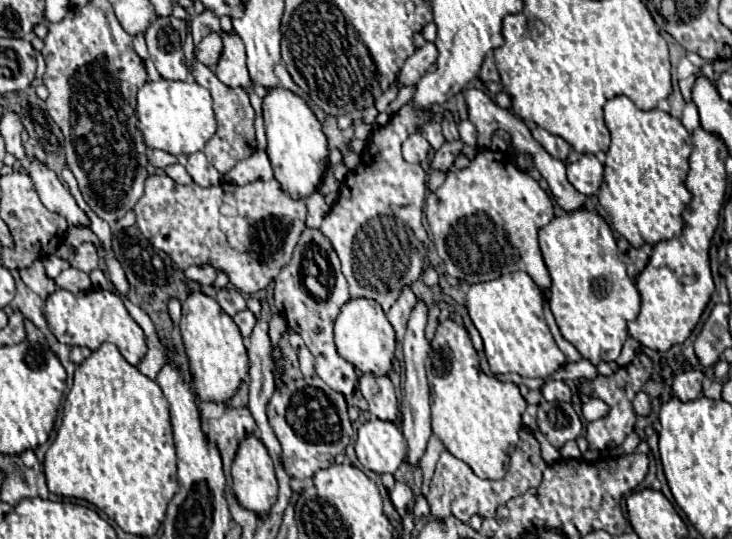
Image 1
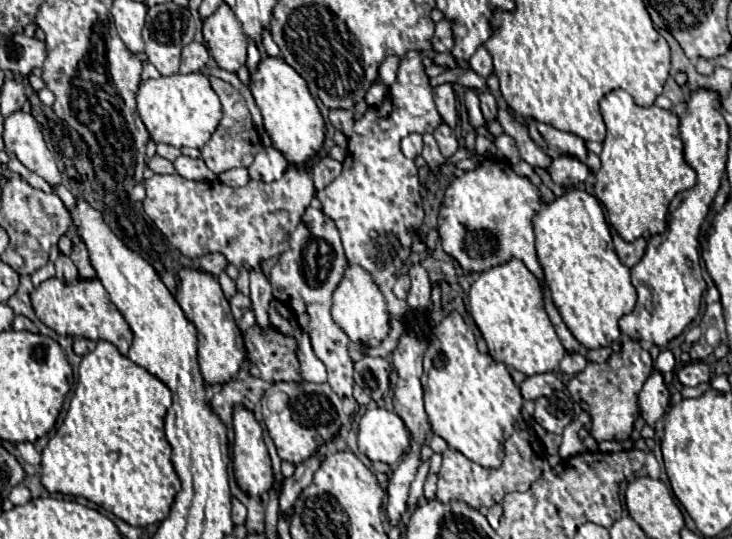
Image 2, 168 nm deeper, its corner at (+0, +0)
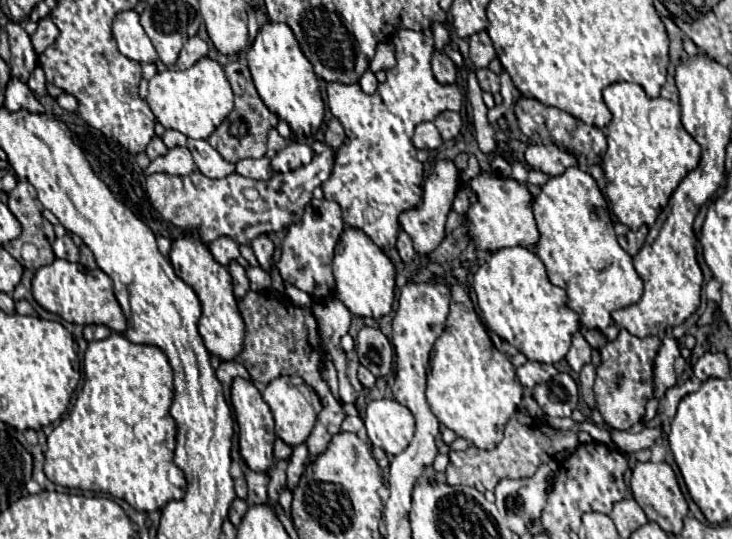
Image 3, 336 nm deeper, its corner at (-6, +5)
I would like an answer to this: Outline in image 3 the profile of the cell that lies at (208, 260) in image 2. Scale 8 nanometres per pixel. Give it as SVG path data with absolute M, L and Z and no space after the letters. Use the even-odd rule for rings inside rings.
M222 236L222 238L214 240L212 244L208 244L208 248L210 248L214 260L218 264L222 264L222 266L228 266L232 260L236 260L240 256L238 244L232 238L228 238L228 236Z

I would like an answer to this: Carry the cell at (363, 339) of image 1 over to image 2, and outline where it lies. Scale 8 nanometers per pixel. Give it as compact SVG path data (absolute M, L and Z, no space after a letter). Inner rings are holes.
M360 265L346 267L344 277L338 283L334 297L332 297L332 317L344 329L344 333L350 337L350 341L354 341L362 347L378 345L390 331L390 325L388 325L390 317L386 311L384 295L380 291L380 287L374 283L372 275L366 269L362 269Z

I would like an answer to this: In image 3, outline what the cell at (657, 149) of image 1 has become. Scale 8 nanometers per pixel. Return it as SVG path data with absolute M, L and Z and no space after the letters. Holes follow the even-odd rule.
M616 82L608 86L604 102L612 112L608 150L602 164L612 214L630 230L652 226L674 188L698 166L700 146L680 122L680 104L664 98L648 98L638 84Z

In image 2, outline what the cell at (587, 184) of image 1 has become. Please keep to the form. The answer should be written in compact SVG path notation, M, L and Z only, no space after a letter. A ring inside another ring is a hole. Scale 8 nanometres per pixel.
M560 155L552 159L546 171L550 173L554 183L566 189L572 189L572 185L580 187L586 181L586 177L590 175L590 169L582 161L576 161L576 157L568 157L568 155Z

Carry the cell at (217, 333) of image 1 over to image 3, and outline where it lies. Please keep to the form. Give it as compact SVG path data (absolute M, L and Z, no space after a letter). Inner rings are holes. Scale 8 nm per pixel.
M198 236L178 238L170 250L170 262L172 262L172 266L176 266L178 276L190 288L194 288L194 292L202 304L202 316L198 322L198 330L200 330L206 350L222 362L236 360L238 352L242 352L242 340L246 334L244 334L242 316L238 314L238 302L232 292L232 278L228 274L228 270L212 258L210 250L198 240Z

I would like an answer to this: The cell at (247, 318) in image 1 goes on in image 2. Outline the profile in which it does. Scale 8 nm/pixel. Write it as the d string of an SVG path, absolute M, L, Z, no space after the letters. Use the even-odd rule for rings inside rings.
M236 293L230 297L230 307L232 307L232 313L234 313L234 319L240 321L244 311L250 309L250 297L242 295L242 293Z

